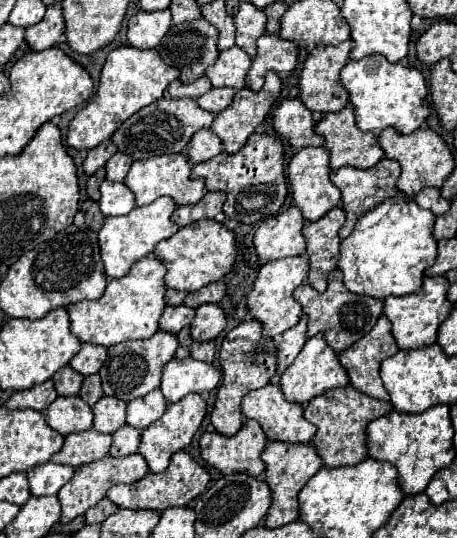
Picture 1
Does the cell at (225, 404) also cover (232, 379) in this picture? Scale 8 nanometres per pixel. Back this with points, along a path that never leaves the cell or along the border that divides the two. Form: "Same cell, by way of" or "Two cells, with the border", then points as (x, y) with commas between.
Same cell, by way of (227, 391)

